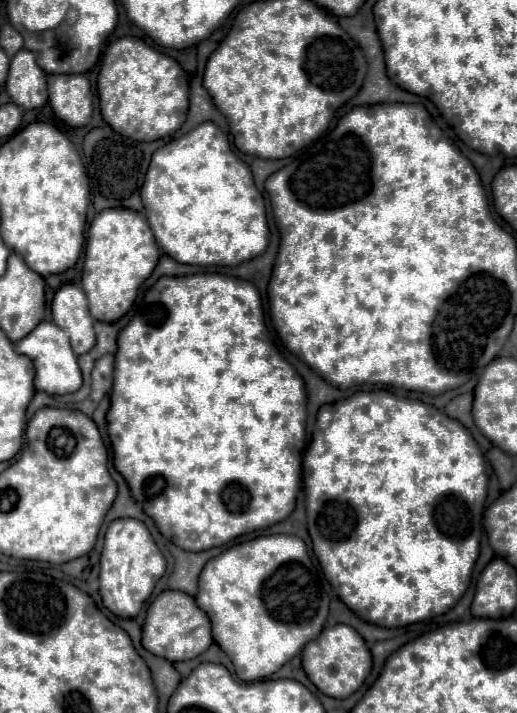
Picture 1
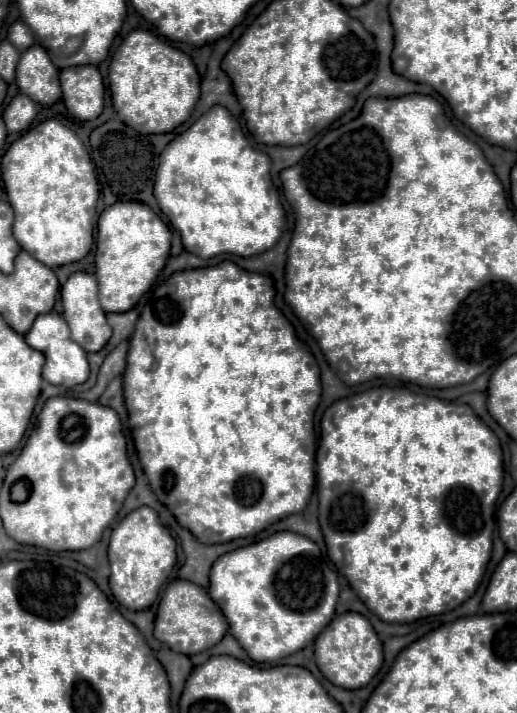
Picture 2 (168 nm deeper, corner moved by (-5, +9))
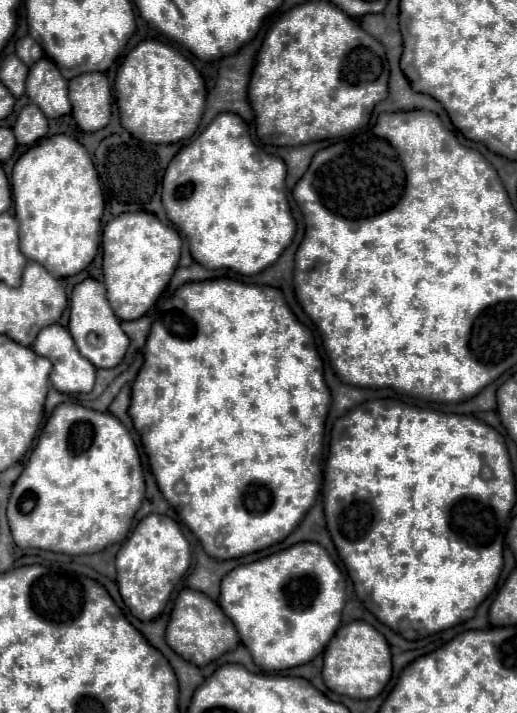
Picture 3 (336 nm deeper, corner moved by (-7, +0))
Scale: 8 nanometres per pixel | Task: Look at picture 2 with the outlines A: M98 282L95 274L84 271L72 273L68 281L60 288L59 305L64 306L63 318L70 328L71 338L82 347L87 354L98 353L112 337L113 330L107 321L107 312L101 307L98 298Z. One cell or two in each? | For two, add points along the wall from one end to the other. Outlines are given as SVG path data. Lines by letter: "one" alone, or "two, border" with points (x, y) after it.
A: one

